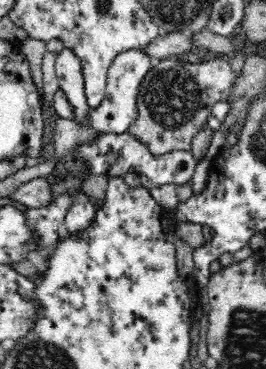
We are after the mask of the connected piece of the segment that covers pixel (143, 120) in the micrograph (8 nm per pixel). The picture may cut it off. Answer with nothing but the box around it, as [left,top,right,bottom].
[127,57,239,155]

